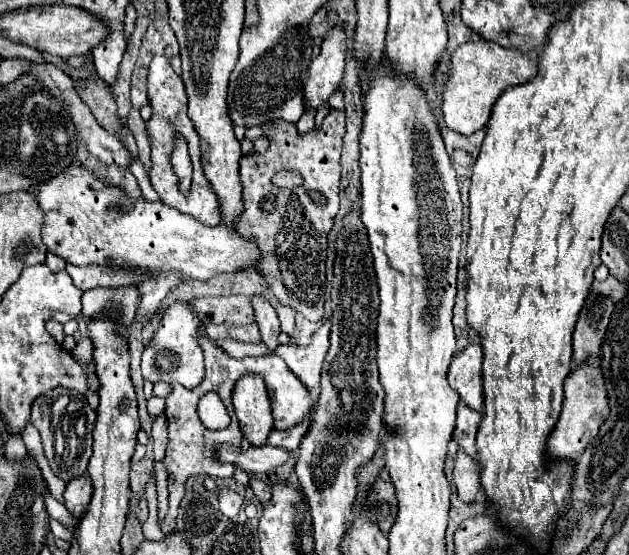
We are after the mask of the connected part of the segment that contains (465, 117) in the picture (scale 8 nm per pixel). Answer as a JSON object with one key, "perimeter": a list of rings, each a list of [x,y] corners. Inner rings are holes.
{"perimeter":[[[468,41],[460,45],[454,51],[452,65],[450,65],[450,77],[444,89],[444,119],[446,125],[462,135],[472,135],[478,129],[484,129],[492,107],[496,99],[512,85],[522,85],[538,75],[538,63],[540,53],[538,51],[516,51],[516,49],[504,49],[490,41]]]}

